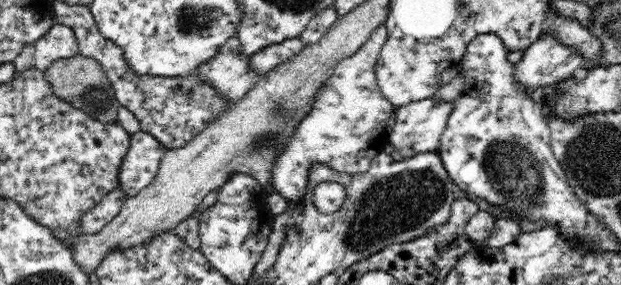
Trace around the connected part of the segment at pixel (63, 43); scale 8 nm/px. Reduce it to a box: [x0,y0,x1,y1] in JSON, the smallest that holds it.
[34,23,79,71]

